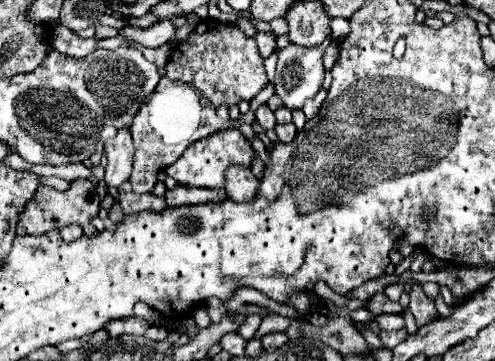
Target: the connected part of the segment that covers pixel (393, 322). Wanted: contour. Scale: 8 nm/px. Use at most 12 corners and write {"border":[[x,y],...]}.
{"border":[[381,314],[375,318],[379,330],[405,328],[403,316]]}

